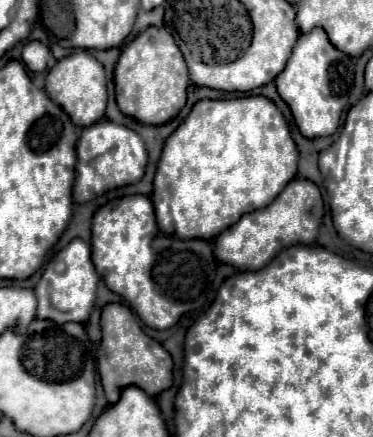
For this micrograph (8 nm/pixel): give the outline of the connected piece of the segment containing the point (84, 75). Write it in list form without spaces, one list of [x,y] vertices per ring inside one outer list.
[[[78,50],[70,56],[64,56],[58,60],[48,76],[46,76],[46,92],[48,96],[68,112],[72,122],[76,126],[88,126],[94,124],[104,116],[106,110],[106,76],[104,76],[104,66],[90,56],[84,50]]]

